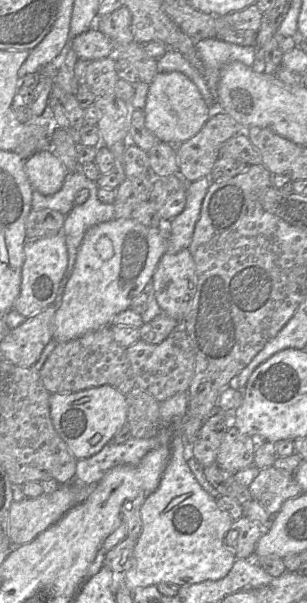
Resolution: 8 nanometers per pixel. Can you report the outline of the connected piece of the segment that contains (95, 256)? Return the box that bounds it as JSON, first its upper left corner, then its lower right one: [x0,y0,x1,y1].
[53,218,171,342]

